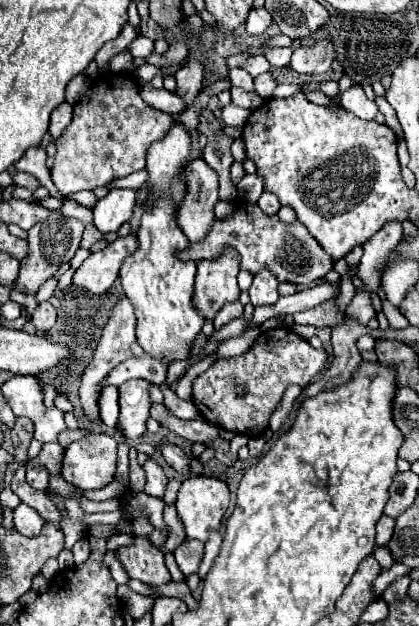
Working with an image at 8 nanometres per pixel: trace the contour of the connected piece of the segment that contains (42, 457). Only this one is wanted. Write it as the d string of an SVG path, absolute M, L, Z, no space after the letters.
M55 442L55 444L43 444L41 454L35 460L31 460L29 466L33 466L33 464L45 464L51 474L59 474L61 472L61 460L63 460L63 446L59 442Z

